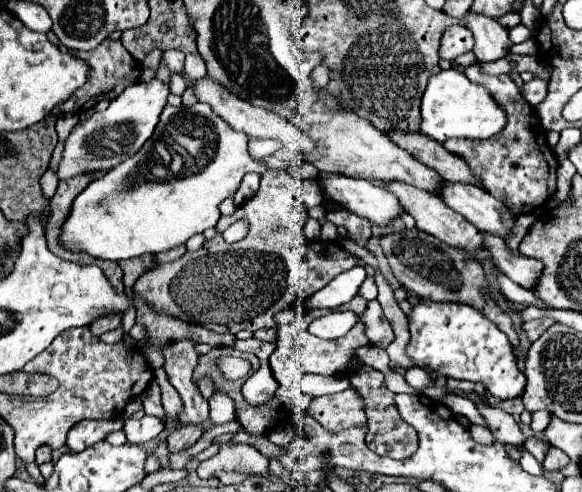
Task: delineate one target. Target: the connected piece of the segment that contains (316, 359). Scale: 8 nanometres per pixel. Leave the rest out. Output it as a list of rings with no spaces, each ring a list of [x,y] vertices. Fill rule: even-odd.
[[[320,309],[320,311],[308,311],[310,315],[300,315],[294,323],[290,325],[280,325],[278,327],[278,341],[276,341],[276,351],[270,355],[268,363],[270,363],[270,369],[276,377],[276,381],[282,385],[282,377],[286,379],[293,379],[293,381],[300,381],[302,375],[306,373],[316,373],[316,375],[323,376],[336,376],[346,375],[344,369],[348,367],[348,363],[356,357],[354,355],[354,349],[362,347],[368,343],[366,335],[364,335],[364,323],[358,321],[344,337],[340,339],[334,339],[334,341],[324,341],[324,339],[318,339],[314,335],[310,335],[308,331],[308,325],[320,317],[320,315],[326,315],[326,309]]]

